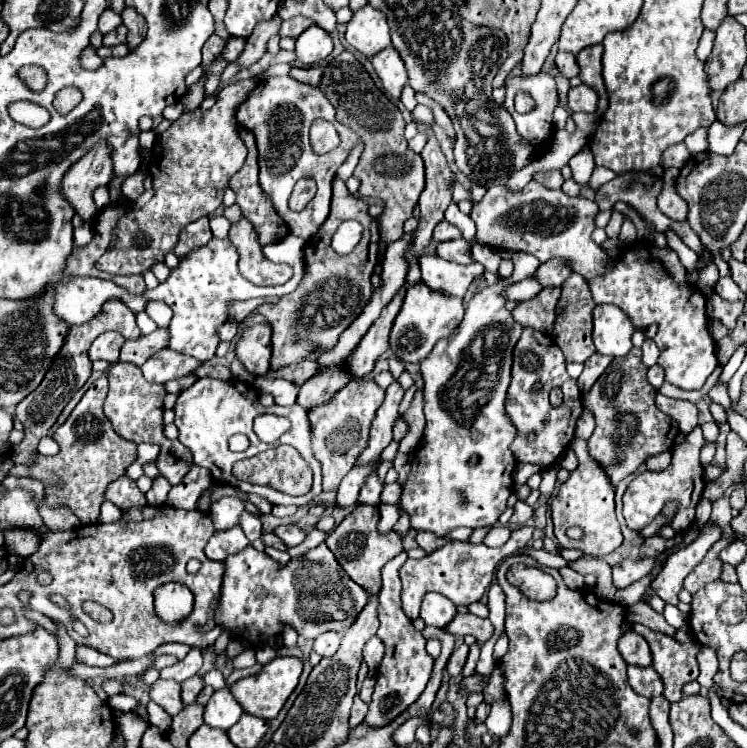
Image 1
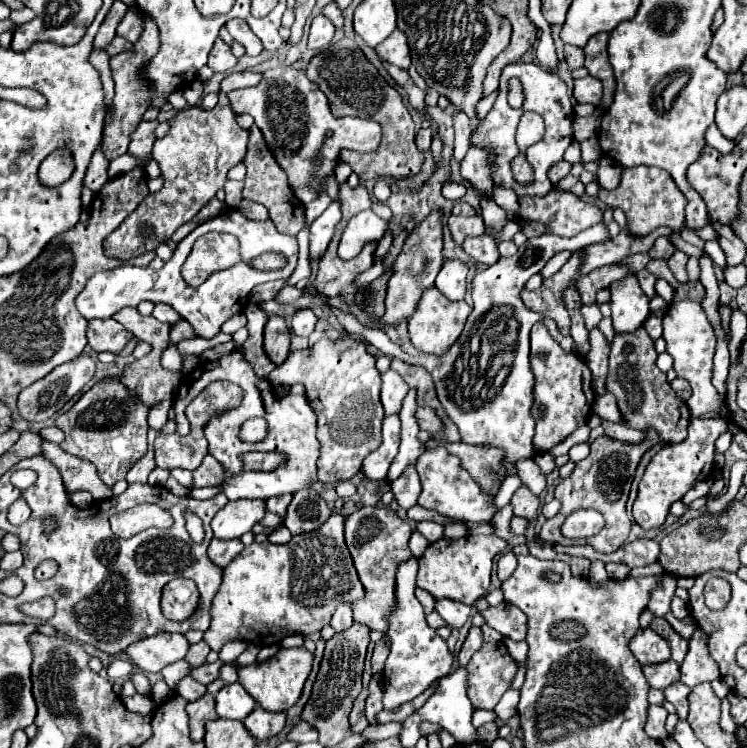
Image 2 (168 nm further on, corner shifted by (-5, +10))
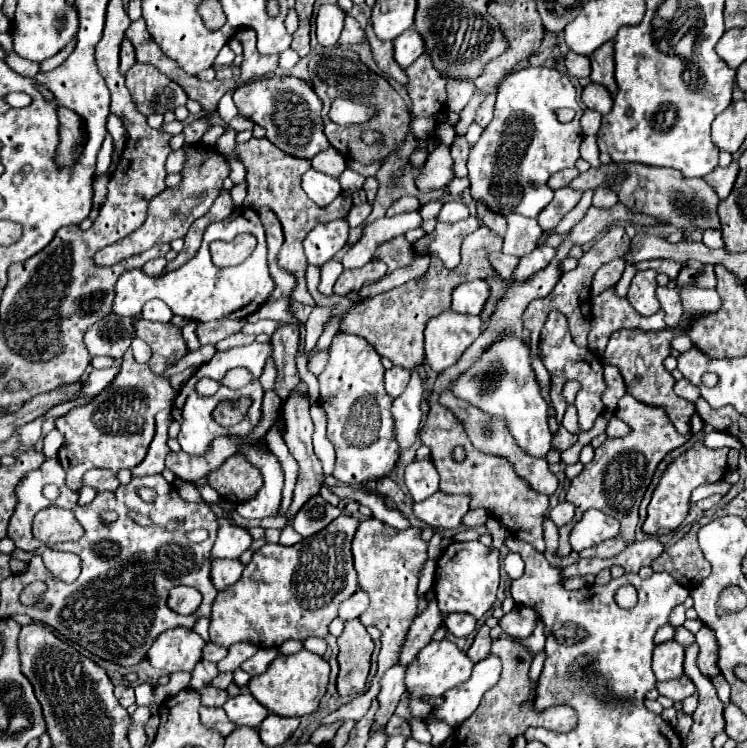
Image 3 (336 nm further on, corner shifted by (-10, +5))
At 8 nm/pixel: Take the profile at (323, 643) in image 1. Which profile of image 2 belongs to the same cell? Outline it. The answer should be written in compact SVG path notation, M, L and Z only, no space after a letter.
M339 604L339 608L335 610L335 614L333 614L333 618L331 618L329 624L333 626L333 630L335 630L337 634L343 632L343 630L347 630L347 628L351 628L351 624L353 624L351 604Z

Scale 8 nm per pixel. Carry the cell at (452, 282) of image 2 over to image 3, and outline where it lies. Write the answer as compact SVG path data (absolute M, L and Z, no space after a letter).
M472 281L458 285L452 295L452 309L458 313L480 315L490 297L490 287L486 281Z

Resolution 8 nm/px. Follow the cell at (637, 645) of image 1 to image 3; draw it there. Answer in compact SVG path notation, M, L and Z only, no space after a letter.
M668 641L668 643L656 645L654 659L652 659L652 671L658 681L678 679L684 673L682 661L684 661L684 647L676 641Z

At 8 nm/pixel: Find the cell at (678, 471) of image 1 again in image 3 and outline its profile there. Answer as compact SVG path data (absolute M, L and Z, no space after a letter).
M698 443L692 449L688 449L686 453L682 453L678 459L674 459L670 463L670 467L666 469L666 473L662 475L662 479L652 495L652 501L648 505L648 517L642 525L642 531L648 535L664 535L664 533L674 531L688 515L692 491L698 485L714 483L714 481L720 481L724 477L724 473L728 471L726 457L728 457L728 449L710 449L702 443Z

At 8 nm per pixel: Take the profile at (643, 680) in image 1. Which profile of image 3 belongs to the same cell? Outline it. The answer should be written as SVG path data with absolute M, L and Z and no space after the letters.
M682 675L680 679L656 683L656 689L658 689L660 695L664 695L664 697L668 697L672 701L684 701L686 697L690 697L692 693L696 693L694 683L686 675Z

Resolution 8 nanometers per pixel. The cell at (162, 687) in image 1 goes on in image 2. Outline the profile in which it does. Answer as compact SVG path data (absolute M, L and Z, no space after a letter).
M185 676L183 680L179 680L179 682L177 682L175 692L177 692L179 696L183 696L187 702L193 702L193 700L201 698L207 690L205 690L205 686L203 686L203 684L195 682L191 676Z

